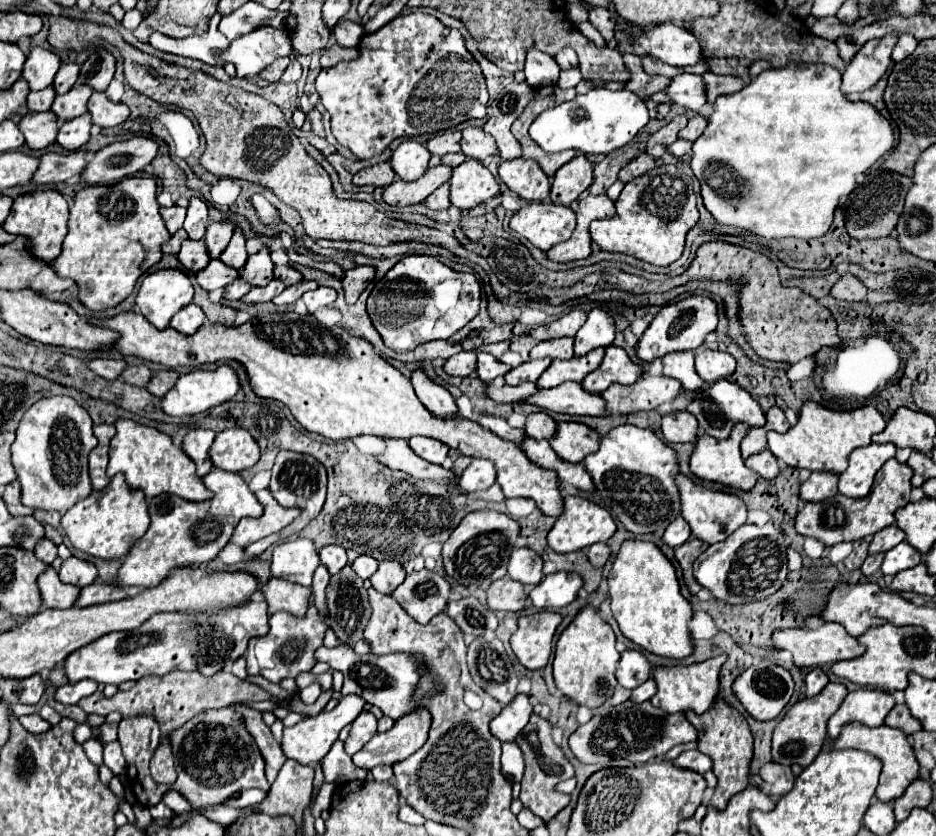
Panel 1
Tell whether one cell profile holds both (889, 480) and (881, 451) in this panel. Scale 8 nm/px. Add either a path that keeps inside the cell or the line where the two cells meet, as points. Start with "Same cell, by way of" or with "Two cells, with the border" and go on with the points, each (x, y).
Two cells, with the border (838, 493), (854, 499), (867, 496), (874, 486), (874, 481), (877, 480), (880, 469), (884, 467), (887, 460), (895, 458)

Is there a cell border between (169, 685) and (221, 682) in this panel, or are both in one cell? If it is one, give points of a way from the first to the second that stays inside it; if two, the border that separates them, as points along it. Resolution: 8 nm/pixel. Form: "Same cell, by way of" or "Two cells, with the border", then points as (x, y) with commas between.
Same cell, by way of (195, 688)

